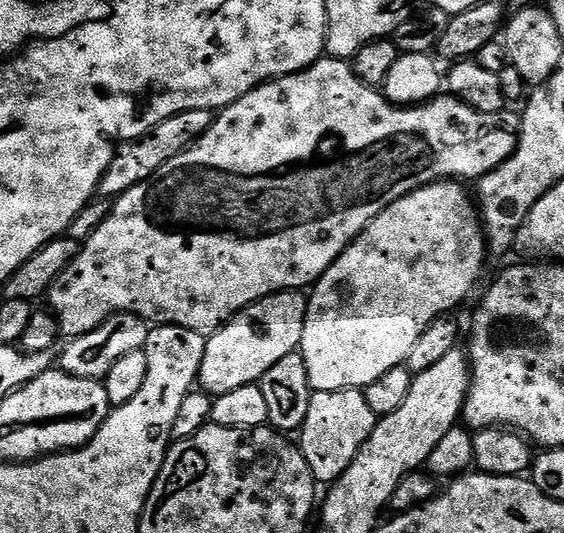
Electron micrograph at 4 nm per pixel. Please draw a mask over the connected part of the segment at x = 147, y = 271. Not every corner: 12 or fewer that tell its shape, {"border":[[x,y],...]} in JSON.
{"border":[[328,55],[120,194],[65,338],[216,332],[390,203],[485,177],[519,112],[392,104]]}

